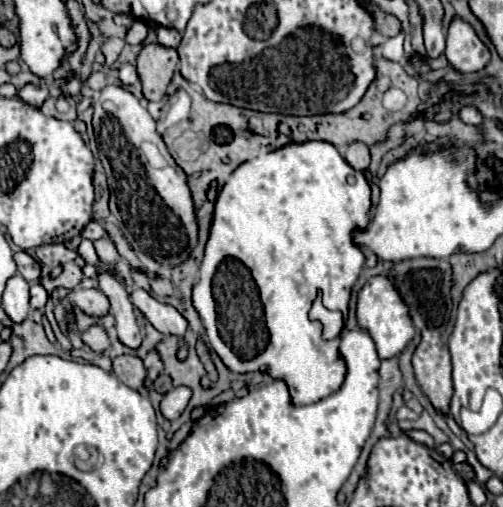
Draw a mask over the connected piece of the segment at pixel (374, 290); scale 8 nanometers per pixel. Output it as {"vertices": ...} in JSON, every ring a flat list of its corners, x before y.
{"vertices":[[375,276,361,288,357,296,357,326,373,338,381,360,401,354,407,342,415,336,415,328,409,320,409,308,401,304,401,298,393,292,393,284,389,284,389,278,385,276]]}

